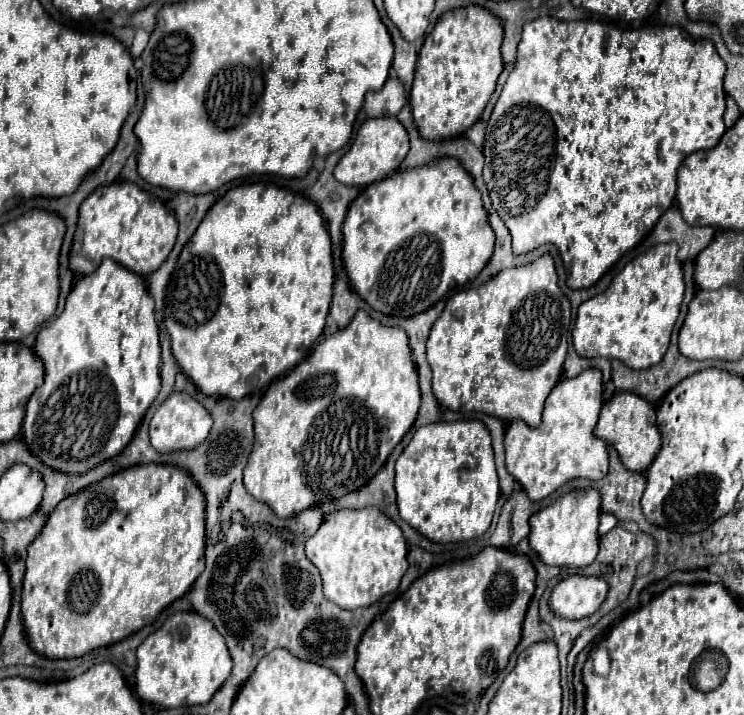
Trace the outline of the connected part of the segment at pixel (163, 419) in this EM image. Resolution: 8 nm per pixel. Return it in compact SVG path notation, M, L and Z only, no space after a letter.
M172 392L154 412L154 418L150 422L150 442L162 454L176 450L194 450L208 438L210 428L212 428L212 416L200 402L196 402L186 392Z

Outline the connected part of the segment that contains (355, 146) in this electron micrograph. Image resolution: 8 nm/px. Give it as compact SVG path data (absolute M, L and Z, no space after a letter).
M368 118L364 120L364 126L358 128L350 150L336 164L334 178L346 186L368 186L396 172L408 150L408 132L396 118Z

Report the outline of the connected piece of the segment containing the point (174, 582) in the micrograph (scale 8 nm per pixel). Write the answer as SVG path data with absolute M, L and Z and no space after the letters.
M168 464L130 466L64 498L50 512L44 532L28 546L22 620L32 650L46 658L78 658L154 622L168 604L190 590L204 570L204 510L204 494L192 476Z

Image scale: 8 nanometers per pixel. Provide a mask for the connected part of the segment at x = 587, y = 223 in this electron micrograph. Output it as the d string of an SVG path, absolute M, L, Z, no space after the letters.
M536 18L524 24L522 40L518 44L518 58L512 74L508 76L500 98L492 110L486 128L484 142L484 182L490 192L490 200L502 222L512 234L514 254L528 254L544 244L558 248L566 266L570 288L588 288L600 280L600 276L614 266L630 248L634 248L658 222L660 214L668 210L676 194L676 170L686 156L698 150L710 150L726 132L724 126L724 60L718 56L710 40L690 40L676 26L652 26L640 30L622 30L610 22L578 20L560 22L556 18Z

